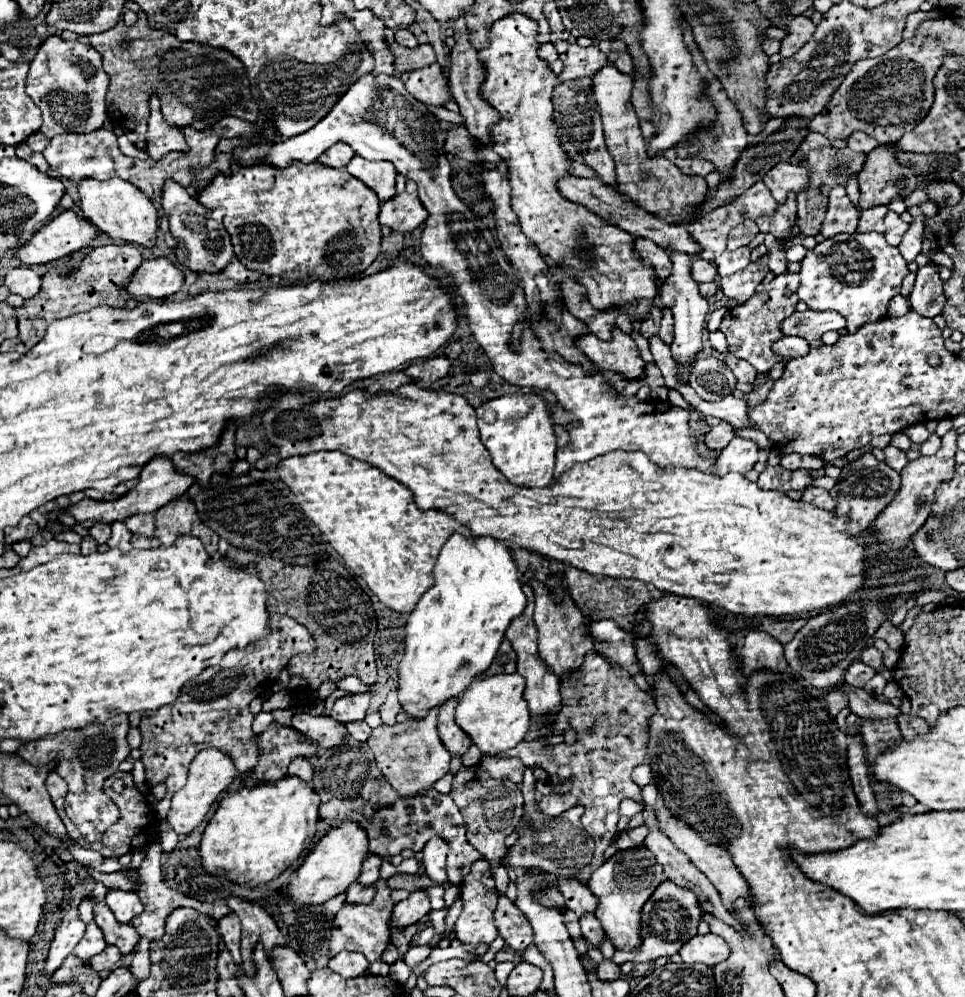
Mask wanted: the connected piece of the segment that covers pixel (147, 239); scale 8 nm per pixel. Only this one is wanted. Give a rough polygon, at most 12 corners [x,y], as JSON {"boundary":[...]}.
{"boundary":[[122,178],[78,182],[80,208],[110,238],[154,244],[158,210]]}

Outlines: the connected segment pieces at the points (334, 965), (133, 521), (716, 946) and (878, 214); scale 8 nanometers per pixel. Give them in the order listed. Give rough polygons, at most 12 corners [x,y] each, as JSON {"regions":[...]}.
{"regions":[[[342,951],[328,968],[344,978],[364,974],[369,963],[360,952]],[[134,514],[124,520],[130,532],[154,536],[154,516]],[[694,936],[680,950],[686,964],[726,960],[726,940]],[[886,206],[862,210],[856,232],[884,234]]]}

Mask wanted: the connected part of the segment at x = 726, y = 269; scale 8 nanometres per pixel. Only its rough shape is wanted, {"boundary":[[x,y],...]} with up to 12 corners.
{"boundary":[[750,248],[726,250],[714,262],[720,276],[750,264]]}

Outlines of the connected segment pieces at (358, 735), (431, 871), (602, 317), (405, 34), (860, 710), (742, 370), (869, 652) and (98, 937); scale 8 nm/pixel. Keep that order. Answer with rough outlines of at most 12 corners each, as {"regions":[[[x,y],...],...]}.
{"regions":[[[364,720],[348,722],[346,730],[358,742],[368,740],[372,728]],[[432,838],[422,848],[426,874],[444,884],[450,844]],[[616,308],[598,310],[586,324],[592,334],[610,340]],[[398,30],[396,42],[406,48],[416,48],[418,40],[410,30]],[[852,688],[850,710],[870,720],[894,718],[900,708]],[[730,352],[720,354],[738,382],[752,384],[756,370]],[[874,646],[862,652],[862,662],[874,670],[884,668]],[[94,922],[74,948],[82,960],[90,960],[106,948],[106,940]]]}

